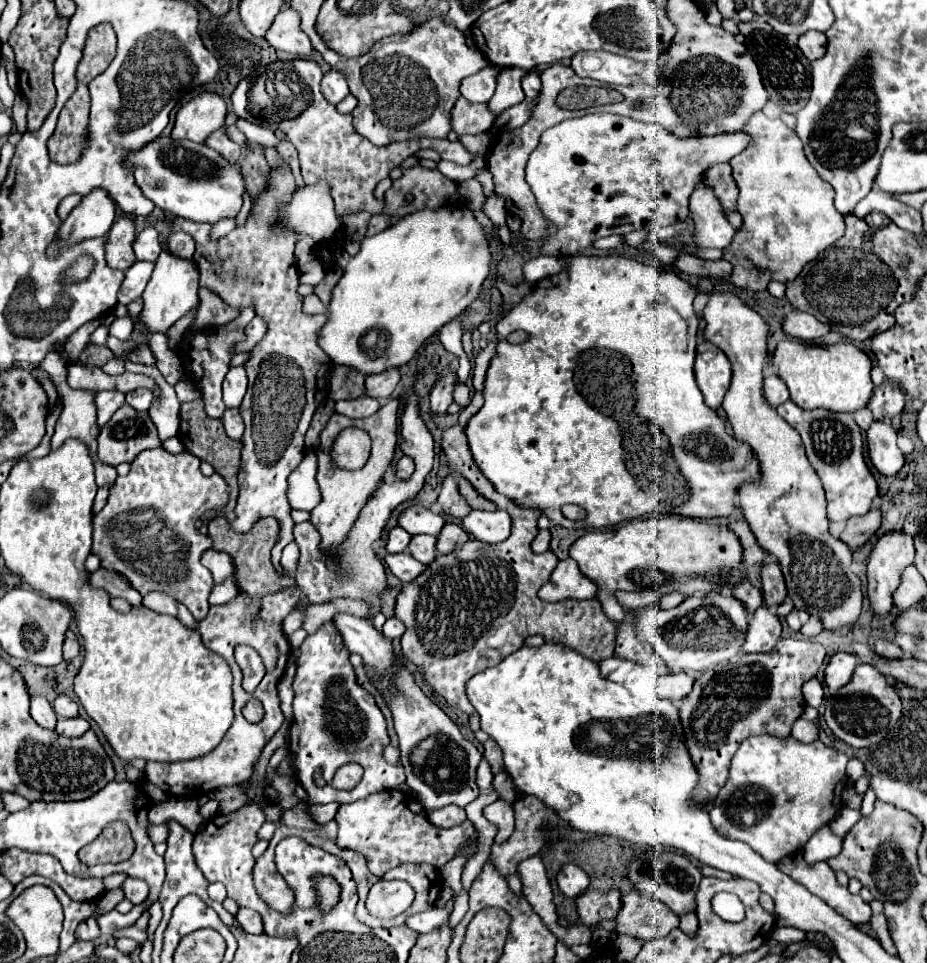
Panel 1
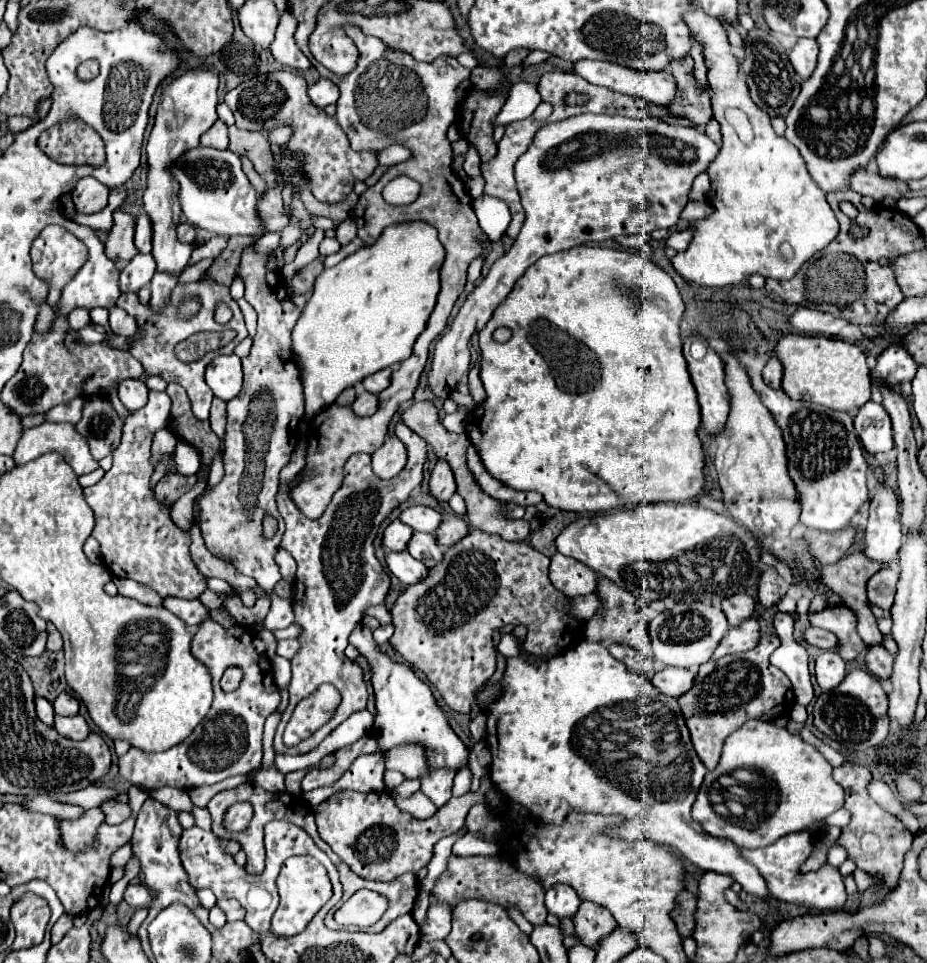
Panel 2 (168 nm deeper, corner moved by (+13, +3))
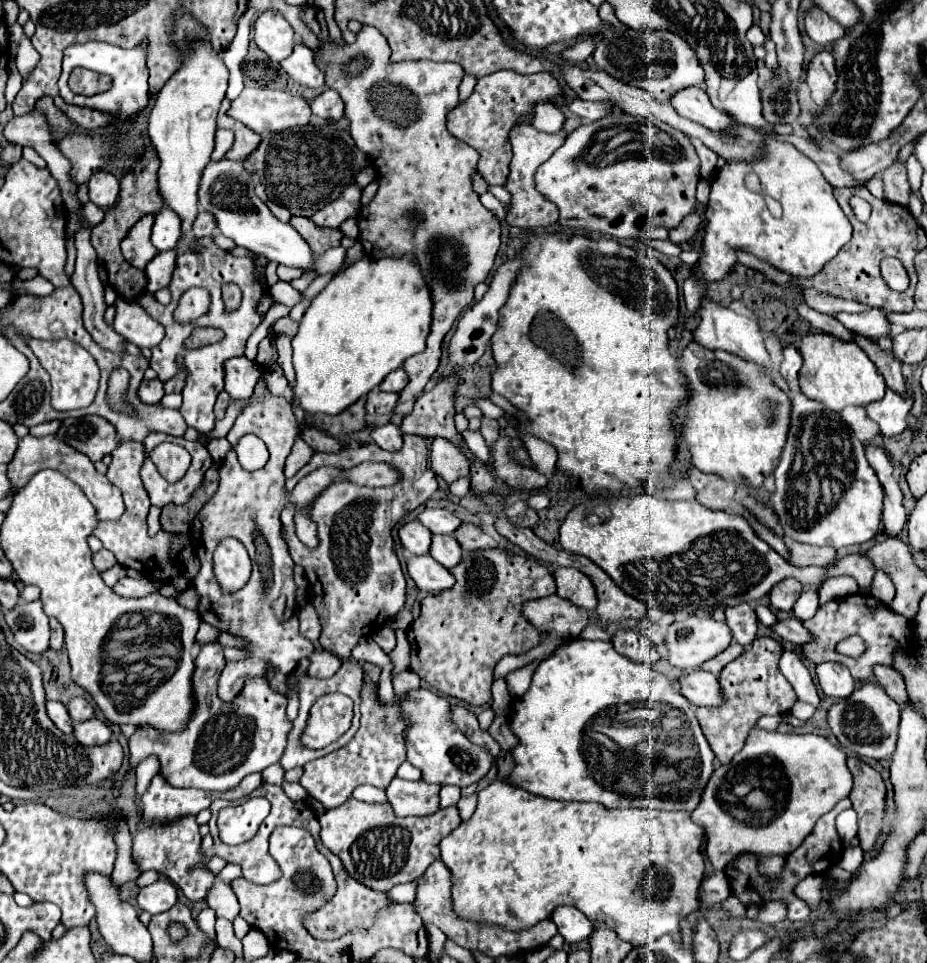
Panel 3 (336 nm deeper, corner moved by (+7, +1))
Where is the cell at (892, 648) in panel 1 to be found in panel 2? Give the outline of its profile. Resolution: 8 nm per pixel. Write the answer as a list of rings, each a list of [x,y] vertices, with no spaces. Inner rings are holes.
[[[872,645],[866,653],[866,669],[878,677],[878,679],[888,679],[892,673],[892,655],[882,649],[880,645]]]

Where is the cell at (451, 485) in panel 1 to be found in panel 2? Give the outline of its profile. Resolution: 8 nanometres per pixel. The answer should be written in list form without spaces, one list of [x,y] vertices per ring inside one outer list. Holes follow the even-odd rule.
[[[438,459],[432,477],[430,477],[430,493],[438,499],[438,501],[448,501],[456,491],[456,481],[454,481],[454,473],[450,469],[450,465],[442,459]]]

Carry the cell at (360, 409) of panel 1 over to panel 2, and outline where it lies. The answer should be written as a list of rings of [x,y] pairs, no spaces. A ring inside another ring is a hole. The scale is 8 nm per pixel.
[[[362,391],[362,393],[356,397],[356,401],[352,403],[352,411],[354,411],[356,415],[360,415],[360,417],[372,415],[372,413],[376,413],[376,409],[378,409],[378,395],[368,393],[368,391]]]

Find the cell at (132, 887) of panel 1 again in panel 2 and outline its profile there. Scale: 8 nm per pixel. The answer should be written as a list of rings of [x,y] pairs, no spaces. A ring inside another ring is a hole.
[[[128,885],[126,891],[124,891],[124,901],[130,907],[140,909],[140,907],[148,907],[150,905],[152,895],[150,895],[150,891],[144,885]]]

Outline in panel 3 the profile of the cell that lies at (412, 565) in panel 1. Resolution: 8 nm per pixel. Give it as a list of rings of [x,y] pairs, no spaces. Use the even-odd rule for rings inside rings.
[[[420,555],[420,557],[410,557],[406,561],[408,575],[414,579],[416,587],[424,593],[438,593],[448,587],[452,587],[454,579],[448,569],[440,567],[430,555]]]

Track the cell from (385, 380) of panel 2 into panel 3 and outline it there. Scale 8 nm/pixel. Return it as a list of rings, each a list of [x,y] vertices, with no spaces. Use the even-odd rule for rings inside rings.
[[[396,369],[392,371],[382,383],[380,383],[380,389],[382,391],[394,391],[394,393],[400,393],[408,383],[408,375],[402,371],[402,369]]]

